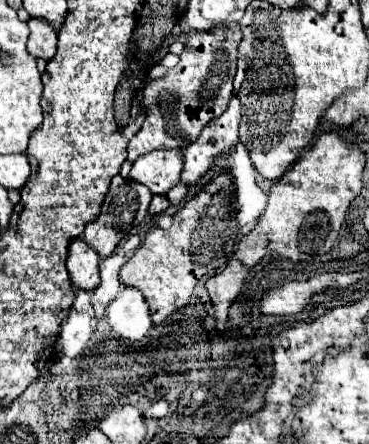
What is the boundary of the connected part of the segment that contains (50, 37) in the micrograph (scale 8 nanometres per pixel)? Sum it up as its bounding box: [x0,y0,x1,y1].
[28,19,56,61]

